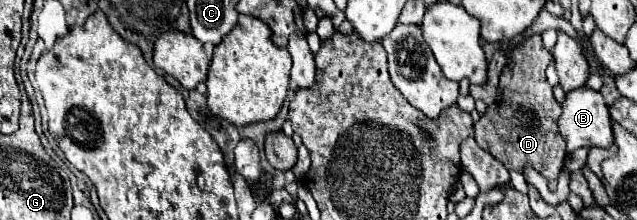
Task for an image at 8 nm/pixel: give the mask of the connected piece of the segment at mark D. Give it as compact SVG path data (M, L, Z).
M538 34L514 48L508 56L508 64L500 74L498 102L488 106L486 114L474 124L474 138L480 148L492 154L508 170L520 172L524 166L536 168L548 178L550 190L554 192L566 158L566 142L558 132L562 106L556 102L552 88L546 82L546 68L550 62L552 54L544 48Z

